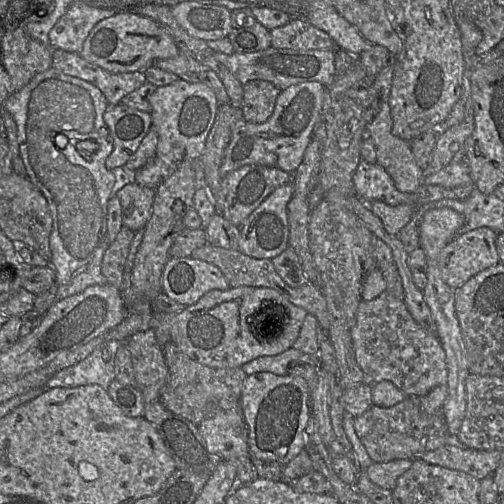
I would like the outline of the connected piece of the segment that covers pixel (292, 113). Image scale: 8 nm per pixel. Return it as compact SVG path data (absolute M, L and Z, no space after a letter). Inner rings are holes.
M304 82L292 85L280 92L274 111L264 123L249 123L242 121L232 131L231 140L225 149L220 174L227 176L230 172L246 165L263 165L279 168L289 174L294 174L304 158L306 149L313 139L313 128L320 116L326 87L319 82Z

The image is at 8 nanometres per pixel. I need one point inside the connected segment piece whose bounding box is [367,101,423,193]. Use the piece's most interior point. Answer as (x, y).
(394, 154)

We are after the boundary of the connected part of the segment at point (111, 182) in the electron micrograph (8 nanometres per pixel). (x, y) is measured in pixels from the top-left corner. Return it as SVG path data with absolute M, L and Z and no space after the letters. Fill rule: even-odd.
M53 66L44 72L36 74L27 85L9 96L4 103L4 112L9 113L17 125L20 156L26 168L26 177L45 196L52 217L53 223L49 238L51 250L50 265L53 267L56 275L55 286L57 300L62 300L83 292L84 287L92 282L102 282L102 285L107 284L107 279L101 272L103 255L110 245L107 241L107 206L109 199L115 194L119 184L123 182L118 172L108 170L105 165L107 157L114 149L113 137L103 119L103 115L109 107L110 105L105 96L96 86L80 78L66 75Z

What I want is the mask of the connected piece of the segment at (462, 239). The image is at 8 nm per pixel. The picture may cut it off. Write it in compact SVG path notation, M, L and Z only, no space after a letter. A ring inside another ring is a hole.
M482 226L459 233L448 242L438 257L443 281L456 289L478 272L498 264L497 235L495 230Z

